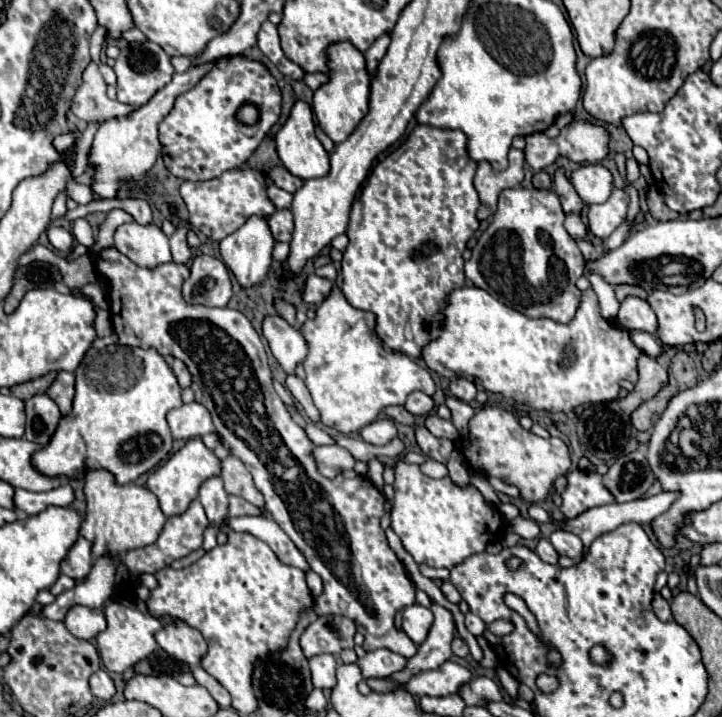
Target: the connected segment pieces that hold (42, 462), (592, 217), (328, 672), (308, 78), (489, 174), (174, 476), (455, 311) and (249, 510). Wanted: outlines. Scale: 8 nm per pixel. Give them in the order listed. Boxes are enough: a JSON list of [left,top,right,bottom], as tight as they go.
[[31,346,183,484],[587,188,629,240],[309,654,337,690],[303,72,327,90],[475,148,523,218],[145,438,221,518],[423,286,643,412],[229,494,261,516]]

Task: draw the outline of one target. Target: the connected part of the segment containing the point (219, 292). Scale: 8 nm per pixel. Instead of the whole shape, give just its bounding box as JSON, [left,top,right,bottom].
[183,256,231,308]

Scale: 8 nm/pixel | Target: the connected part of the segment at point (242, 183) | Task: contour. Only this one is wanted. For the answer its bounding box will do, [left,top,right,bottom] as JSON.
[181,170,275,240]

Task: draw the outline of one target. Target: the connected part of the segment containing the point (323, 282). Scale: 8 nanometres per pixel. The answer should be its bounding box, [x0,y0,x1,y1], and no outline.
[301,274,333,306]

